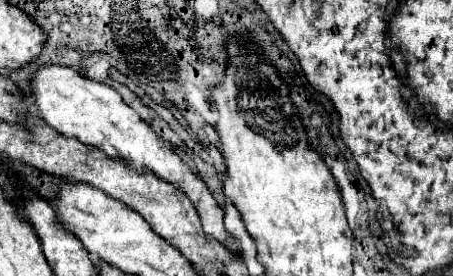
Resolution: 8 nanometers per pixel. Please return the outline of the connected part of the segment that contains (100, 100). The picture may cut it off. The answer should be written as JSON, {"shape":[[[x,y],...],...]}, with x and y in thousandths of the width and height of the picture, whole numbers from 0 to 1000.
{"shape":[[[102,236],[84,250],[71,301],[71,330],[75,366],[88,388],[88,417],[106,453],[141,482],[146,496],[163,496],[172,511],[185,511],[190,525],[216,533],[243,576],[274,576],[305,627],[336,627],[340,641],[384,670],[419,721],[424,750],[437,764],[450,837],[490,888],[499,888],[512,917],[534,924],[521,866],[499,837],[494,764],[459,692],[455,663],[397,576],[397,562],[389,562],[380,525],[362,518],[344,489],[344,475],[269,366],[269,351],[243,308],[194,286],[159,243]]]}

